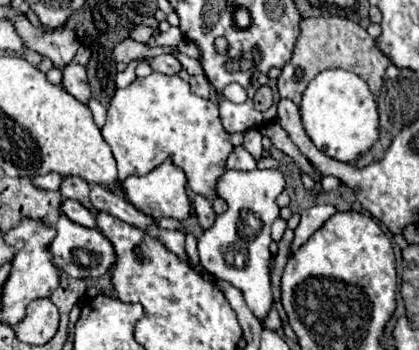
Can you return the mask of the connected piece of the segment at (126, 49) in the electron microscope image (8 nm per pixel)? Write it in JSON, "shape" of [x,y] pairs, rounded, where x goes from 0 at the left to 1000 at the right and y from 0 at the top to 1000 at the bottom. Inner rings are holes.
{"shape":[[[303,109],[303,114],[294,114],[289,126],[274,131],[270,166],[274,166],[279,177],[313,177],[313,171],[322,171],[322,166],[332,166],[332,160],[341,160],[346,171],[356,171],[356,166],[365,166],[365,160],[406,151],[408,134],[403,131],[351,137],[351,131],[341,131],[337,120],[322,120],[322,114]]]}

